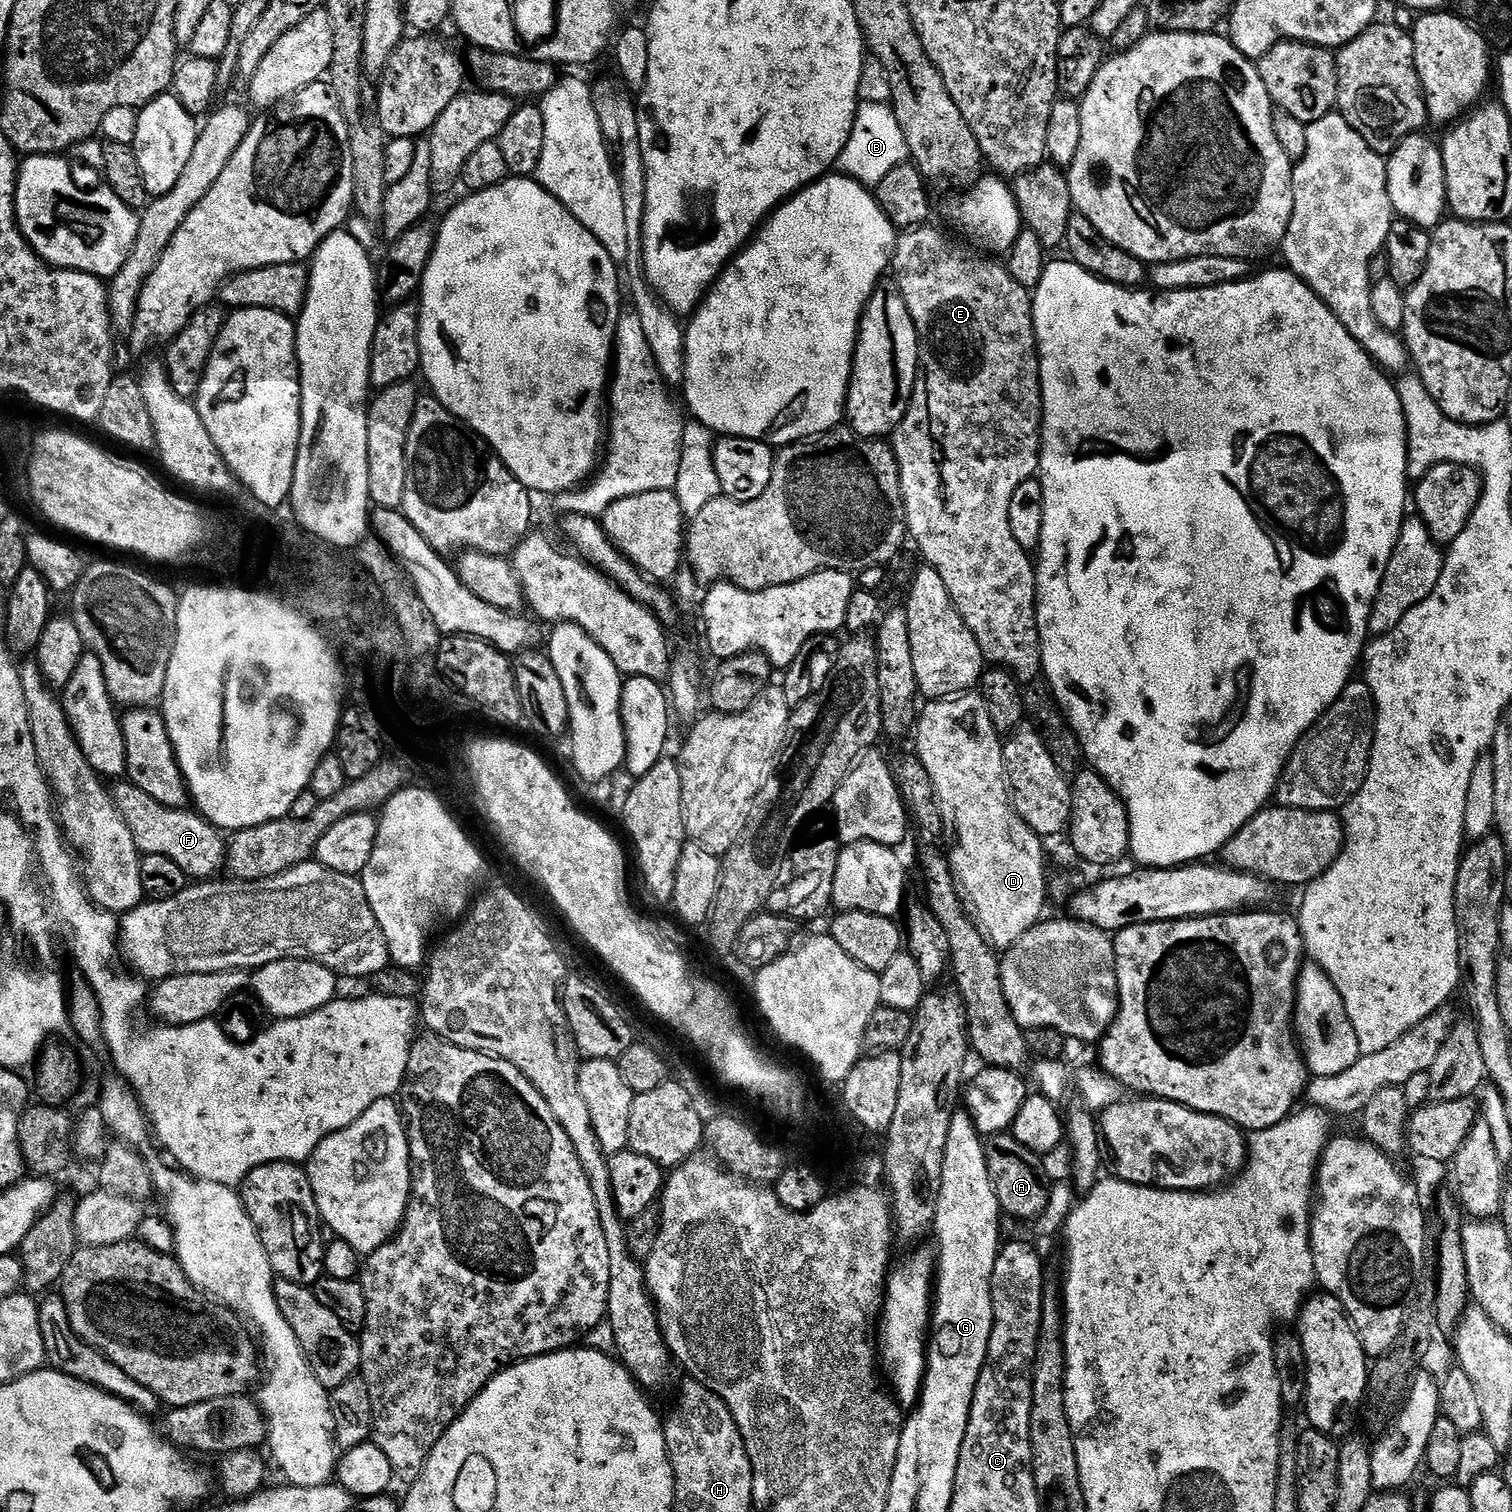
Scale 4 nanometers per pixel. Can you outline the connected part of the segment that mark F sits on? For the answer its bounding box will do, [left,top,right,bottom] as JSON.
[112,782,227,879]

